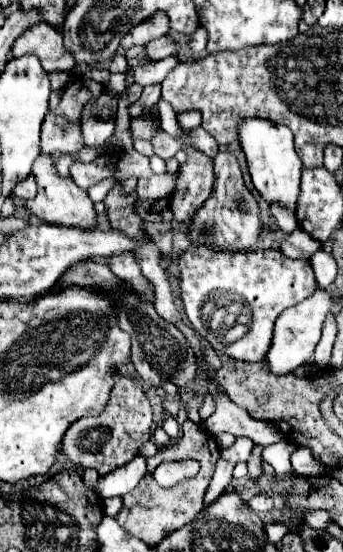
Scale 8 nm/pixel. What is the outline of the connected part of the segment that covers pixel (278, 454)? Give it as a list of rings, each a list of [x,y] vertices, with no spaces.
[[[288,437],[274,443],[274,445],[268,445],[264,449],[264,461],[270,463],[274,469],[276,469],[276,475],[286,475],[292,465],[290,465],[290,457],[292,453],[298,449],[298,445],[294,445],[294,441],[290,441]]]

